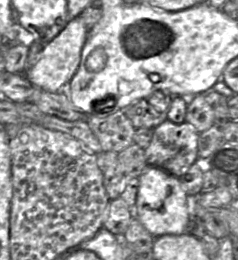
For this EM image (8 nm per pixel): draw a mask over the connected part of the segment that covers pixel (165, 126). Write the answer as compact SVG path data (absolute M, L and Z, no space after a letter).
M163 118L154 128L152 139L145 148L145 156L149 166L155 166L168 173L180 177L186 170L199 160L199 133L186 122L173 123Z

